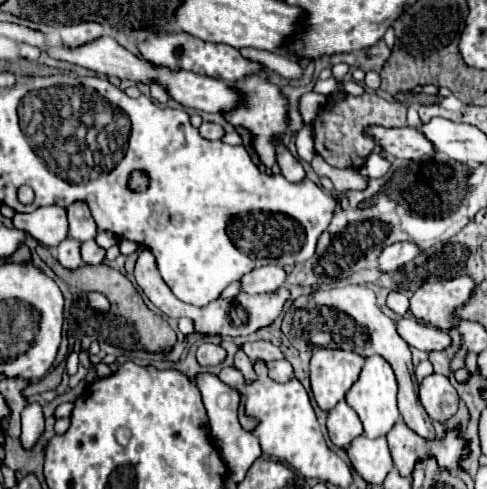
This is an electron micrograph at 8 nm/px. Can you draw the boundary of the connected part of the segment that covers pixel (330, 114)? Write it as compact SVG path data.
M364 93L360 97L346 95L338 103L324 105L312 121L314 131L314 149L316 153L330 163L332 167L352 167L360 169L366 165L376 141L364 135L368 125L382 125L382 127L404 127L406 125L406 105L398 101L386 101L376 93Z

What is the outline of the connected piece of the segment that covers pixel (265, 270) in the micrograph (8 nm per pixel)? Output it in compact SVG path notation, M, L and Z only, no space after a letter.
M264 265L258 269L252 269L248 275L242 277L242 291L246 293L268 293L276 287L284 285L286 271L276 265Z

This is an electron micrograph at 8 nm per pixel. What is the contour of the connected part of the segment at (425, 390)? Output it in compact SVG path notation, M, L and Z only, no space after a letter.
M432 373L420 383L420 403L430 415L430 419L446 421L458 409L458 393L450 385L448 377Z

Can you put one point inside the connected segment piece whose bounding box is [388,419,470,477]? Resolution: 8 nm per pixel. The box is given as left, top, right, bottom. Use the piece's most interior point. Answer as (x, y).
(407, 448)

